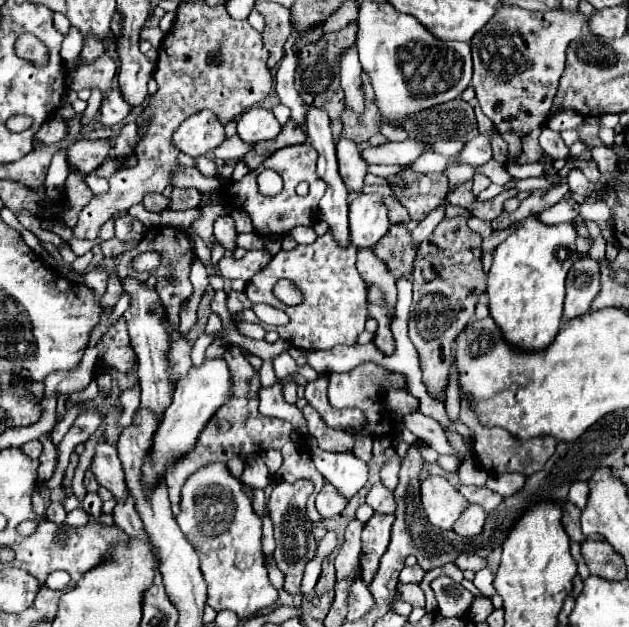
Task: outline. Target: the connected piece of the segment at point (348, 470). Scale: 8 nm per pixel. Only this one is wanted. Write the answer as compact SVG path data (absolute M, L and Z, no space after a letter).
M312 448L312 460L318 472L336 488L336 492L344 498L352 498L368 480L368 464L358 460L352 452L326 452L320 448Z

